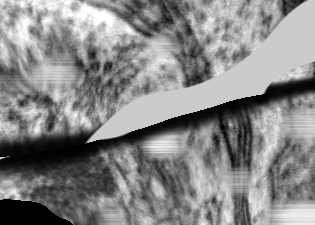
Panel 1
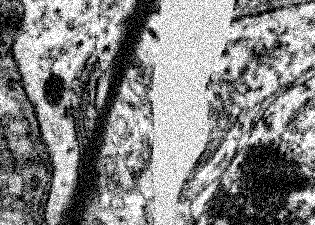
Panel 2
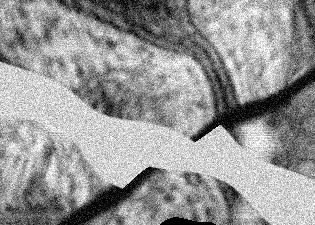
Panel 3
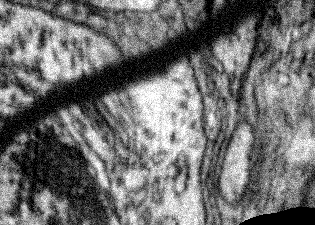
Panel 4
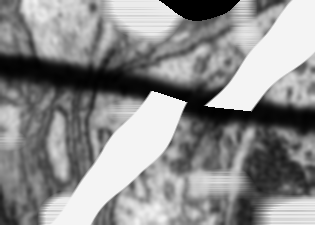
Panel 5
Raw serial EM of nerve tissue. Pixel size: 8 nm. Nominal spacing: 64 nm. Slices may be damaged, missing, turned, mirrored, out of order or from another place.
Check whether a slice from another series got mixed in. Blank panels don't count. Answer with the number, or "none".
none

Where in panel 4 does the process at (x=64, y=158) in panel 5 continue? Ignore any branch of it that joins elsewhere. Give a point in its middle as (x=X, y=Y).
(x=235, y=178)

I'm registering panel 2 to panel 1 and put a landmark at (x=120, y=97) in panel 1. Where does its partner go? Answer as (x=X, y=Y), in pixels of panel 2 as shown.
(x=147, y=112)

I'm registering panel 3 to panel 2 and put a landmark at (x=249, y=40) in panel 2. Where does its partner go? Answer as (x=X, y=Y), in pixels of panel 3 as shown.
(x=82, y=34)

